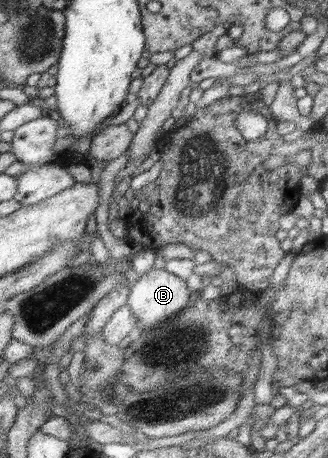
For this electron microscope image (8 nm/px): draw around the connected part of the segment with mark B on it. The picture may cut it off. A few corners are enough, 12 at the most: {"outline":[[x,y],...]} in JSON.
{"outline":[[152,268],[129,288],[135,334],[188,305],[185,280]]}

